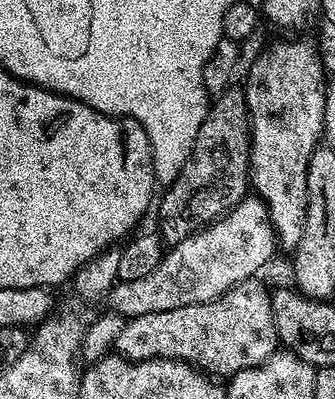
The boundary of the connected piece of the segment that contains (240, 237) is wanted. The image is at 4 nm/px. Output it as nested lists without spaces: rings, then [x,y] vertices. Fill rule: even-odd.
[[[246,195],[226,215],[206,224],[194,236],[181,240],[162,255],[159,266],[144,278],[122,280],[109,292],[107,304],[116,315],[126,318],[159,314],[181,306],[206,304],[244,280],[254,279],[257,271],[273,256],[275,233],[269,220],[269,207],[256,195]]]

